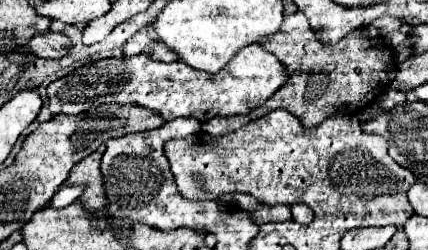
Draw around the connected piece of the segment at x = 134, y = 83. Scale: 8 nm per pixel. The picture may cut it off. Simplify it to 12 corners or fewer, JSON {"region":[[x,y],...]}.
{"region":[[258,43],[218,73],[144,55],[48,85],[52,115],[138,103],[166,121],[246,115],[288,73]]}

